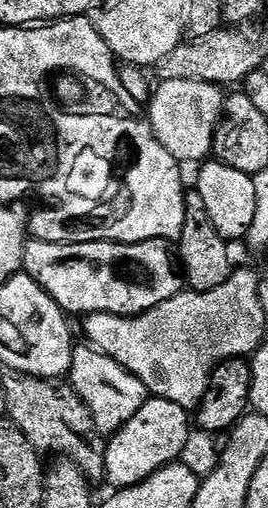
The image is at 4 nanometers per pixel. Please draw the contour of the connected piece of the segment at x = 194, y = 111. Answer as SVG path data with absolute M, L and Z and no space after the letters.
M162 81L157 85L155 91L150 94L147 108L147 124L153 132L156 140L172 156L172 158L183 163L193 163L203 160L207 155L210 156L214 148L214 140L211 138L211 130L217 125L217 119L211 116L211 99L222 97L224 90L214 83L195 82L195 81Z

